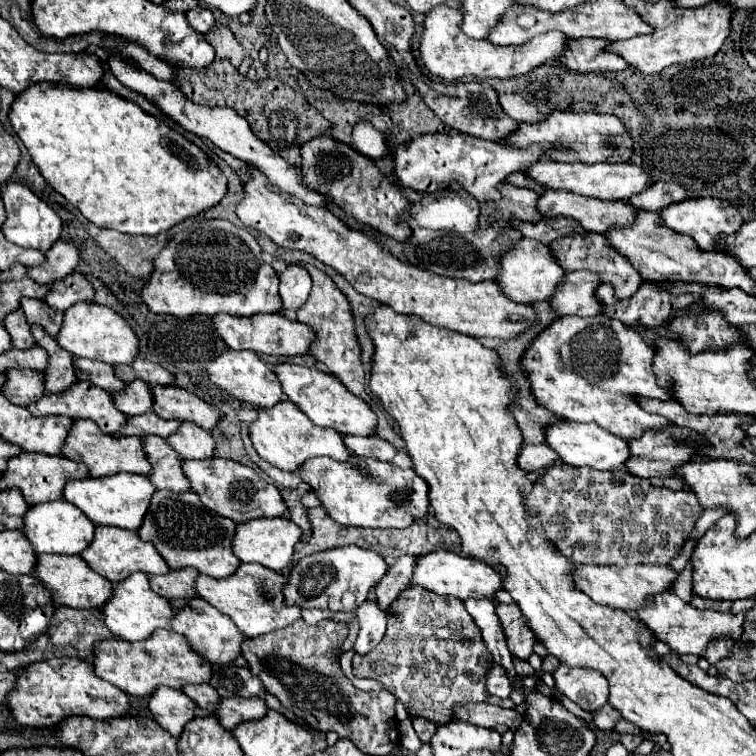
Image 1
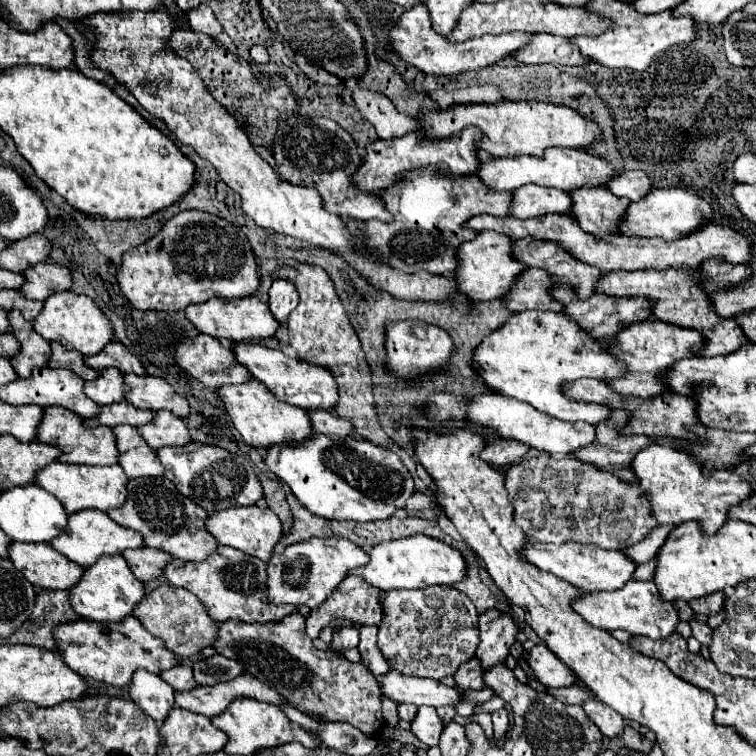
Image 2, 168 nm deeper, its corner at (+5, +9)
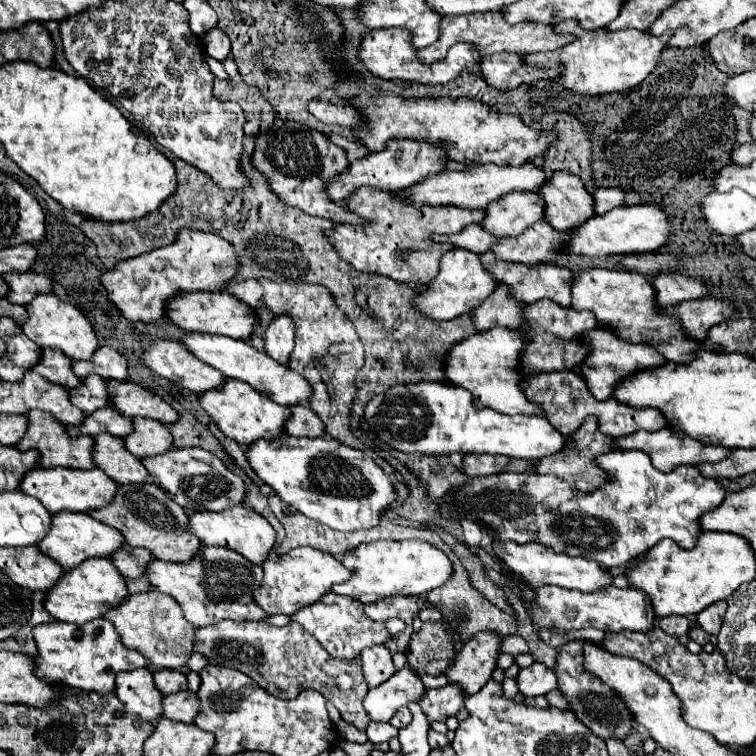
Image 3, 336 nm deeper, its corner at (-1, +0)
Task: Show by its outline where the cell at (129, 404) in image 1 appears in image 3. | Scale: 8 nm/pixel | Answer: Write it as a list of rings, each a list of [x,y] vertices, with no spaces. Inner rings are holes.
[[[91,373],[83,379],[83,385],[69,391],[71,403],[77,405],[85,415],[91,415],[91,411],[103,409],[111,403],[111,395],[107,395],[107,381],[103,381],[99,375]]]

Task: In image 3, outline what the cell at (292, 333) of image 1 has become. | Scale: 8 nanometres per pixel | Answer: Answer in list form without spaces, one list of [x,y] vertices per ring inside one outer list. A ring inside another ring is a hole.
[[[195,291],[195,293],[183,293],[177,295],[167,303],[167,317],[187,333],[215,333],[215,335],[227,335],[235,337],[239,341],[249,341],[255,325],[259,325],[259,317],[253,307],[237,299],[235,295],[227,291],[209,293],[209,291]]]

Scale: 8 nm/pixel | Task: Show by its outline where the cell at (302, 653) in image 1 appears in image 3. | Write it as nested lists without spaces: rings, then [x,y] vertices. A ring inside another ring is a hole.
[[[235,621],[201,627],[195,631],[195,651],[203,653],[213,665],[235,667],[237,671],[243,671],[279,699],[295,699],[301,691],[315,689],[339,709],[343,721],[355,725],[359,731],[365,731],[371,723],[371,719],[367,719],[367,711],[363,711],[363,699],[369,687],[361,669],[361,661],[331,657],[317,643],[317,639],[307,635],[307,631],[303,631],[303,627],[299,627],[295,621],[285,627]]]

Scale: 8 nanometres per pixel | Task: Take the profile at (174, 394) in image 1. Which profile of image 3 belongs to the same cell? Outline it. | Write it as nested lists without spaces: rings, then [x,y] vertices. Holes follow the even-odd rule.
[[[109,381],[109,393],[115,409],[131,419],[151,417],[169,425],[179,417],[179,413],[167,401],[133,381]]]

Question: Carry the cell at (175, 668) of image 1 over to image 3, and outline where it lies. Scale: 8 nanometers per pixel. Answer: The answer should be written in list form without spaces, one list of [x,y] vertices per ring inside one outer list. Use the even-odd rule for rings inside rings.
[[[95,619],[83,625],[59,621],[43,623],[33,627],[33,637],[39,649],[39,655],[35,657],[37,663],[35,673],[51,683],[63,683],[83,691],[111,693],[115,691],[115,675],[119,671],[151,667],[151,663],[147,663],[147,659],[143,659],[139,651],[129,651],[127,647],[123,647],[119,633],[115,631],[115,627],[111,627],[111,621],[107,619]]]

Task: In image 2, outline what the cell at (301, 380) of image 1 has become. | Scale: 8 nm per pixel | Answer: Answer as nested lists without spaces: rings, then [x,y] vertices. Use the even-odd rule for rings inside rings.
[[[231,342],[231,348],[235,360],[243,364],[255,380],[265,384],[277,400],[303,410],[331,410],[337,404],[337,384],[329,370],[313,366],[299,358],[289,358],[281,350],[271,350],[255,342]]]

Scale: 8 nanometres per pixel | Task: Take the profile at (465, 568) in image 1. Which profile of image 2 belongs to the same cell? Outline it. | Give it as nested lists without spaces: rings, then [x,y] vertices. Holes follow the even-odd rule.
[[[409,536],[391,542],[379,542],[369,552],[369,562],[349,574],[363,578],[367,584],[387,592],[401,588],[425,588],[431,584],[453,586],[465,576],[465,558],[459,550],[429,536]]]

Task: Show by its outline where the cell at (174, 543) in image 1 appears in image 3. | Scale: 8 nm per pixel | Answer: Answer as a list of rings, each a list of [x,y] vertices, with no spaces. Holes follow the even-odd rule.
[[[153,483],[121,485],[111,505],[97,511],[93,509],[89,511],[89,515],[105,525],[119,529],[131,547],[149,549],[153,557],[161,561],[185,563],[201,547],[199,539],[195,539],[195,535],[187,531],[187,513],[183,511],[183,507],[179,507],[161,487],[155,487]]]

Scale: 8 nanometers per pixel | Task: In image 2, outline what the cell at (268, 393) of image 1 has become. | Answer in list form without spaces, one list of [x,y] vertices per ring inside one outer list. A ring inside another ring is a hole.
[[[199,334],[195,338],[185,338],[175,346],[175,354],[173,354],[175,364],[189,372],[195,380],[199,380],[201,384],[209,386],[209,388],[219,388],[223,384],[241,384],[247,382],[251,378],[251,374],[245,370],[245,366],[241,366],[239,362],[235,362],[231,348],[223,346],[217,338],[207,336],[207,334]]]

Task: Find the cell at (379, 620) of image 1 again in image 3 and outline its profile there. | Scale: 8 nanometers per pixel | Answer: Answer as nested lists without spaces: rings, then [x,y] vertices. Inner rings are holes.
[[[375,645],[375,647],[367,647],[367,651],[363,651],[361,663],[363,663],[363,673],[367,679],[369,687],[377,687],[381,683],[385,683],[397,669],[391,661],[391,653],[385,645]]]

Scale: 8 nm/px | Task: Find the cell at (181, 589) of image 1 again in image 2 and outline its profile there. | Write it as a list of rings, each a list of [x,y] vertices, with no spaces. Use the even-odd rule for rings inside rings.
[[[141,546],[137,550],[123,550],[121,556],[127,560],[133,576],[141,582],[161,576],[161,566],[169,560],[169,554],[149,546]]]

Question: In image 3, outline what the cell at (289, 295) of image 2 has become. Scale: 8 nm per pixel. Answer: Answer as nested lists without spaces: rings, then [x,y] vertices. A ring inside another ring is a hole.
[[[277,315],[265,331],[265,351],[279,363],[287,363],[293,351],[295,321],[289,315]]]

